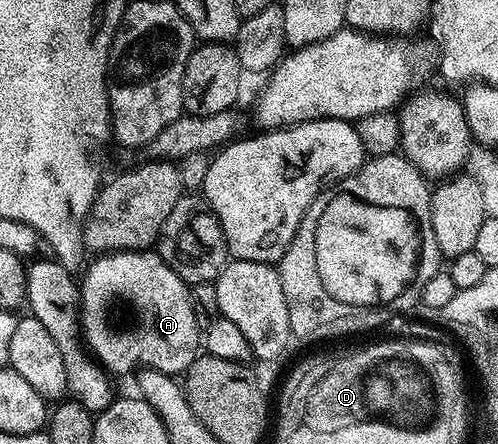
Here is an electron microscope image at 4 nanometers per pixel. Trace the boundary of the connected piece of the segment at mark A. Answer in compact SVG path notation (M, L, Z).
M150 249L92 257L81 274L79 320L86 349L112 375L127 374L137 366L179 376L201 354L201 328L193 316L191 291L160 254Z

